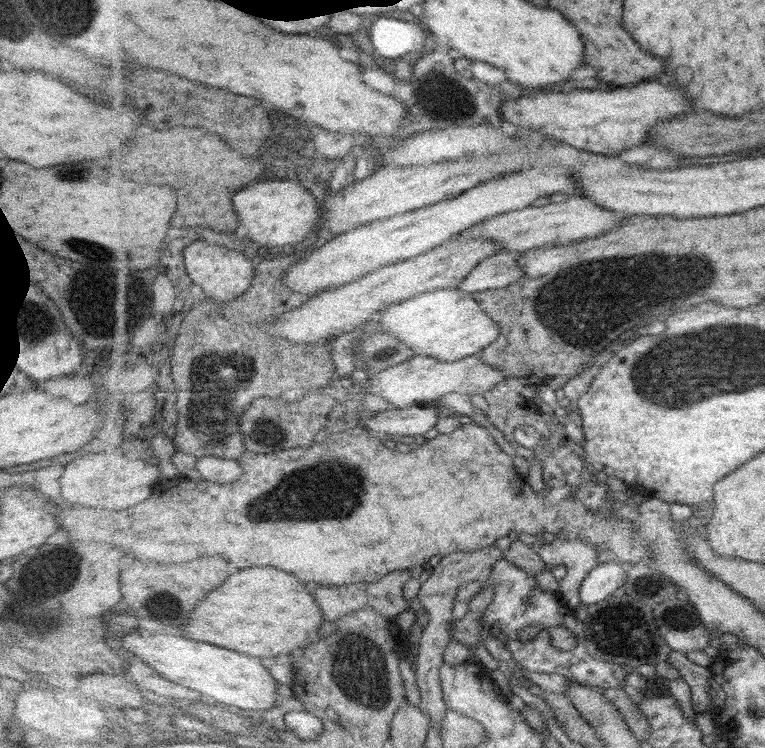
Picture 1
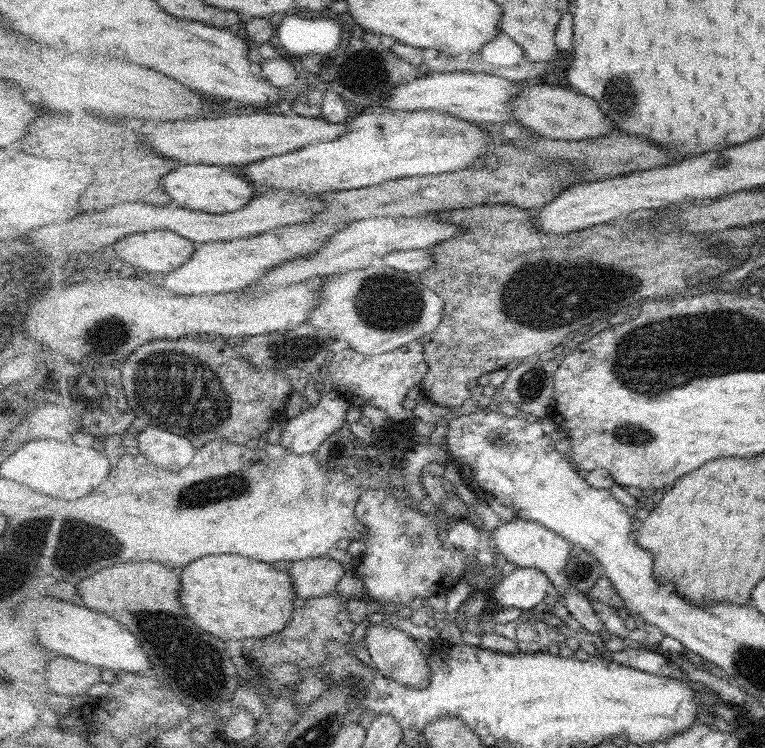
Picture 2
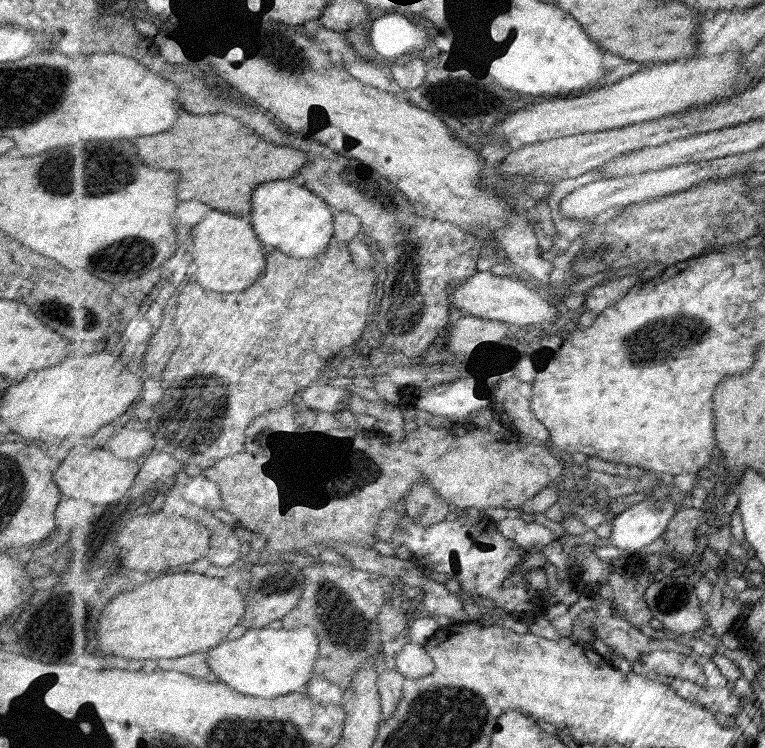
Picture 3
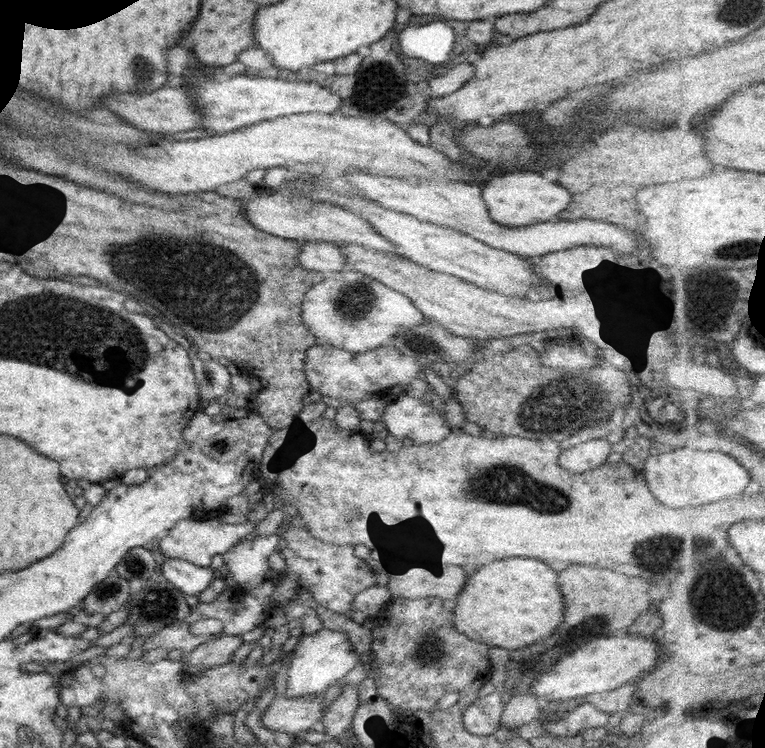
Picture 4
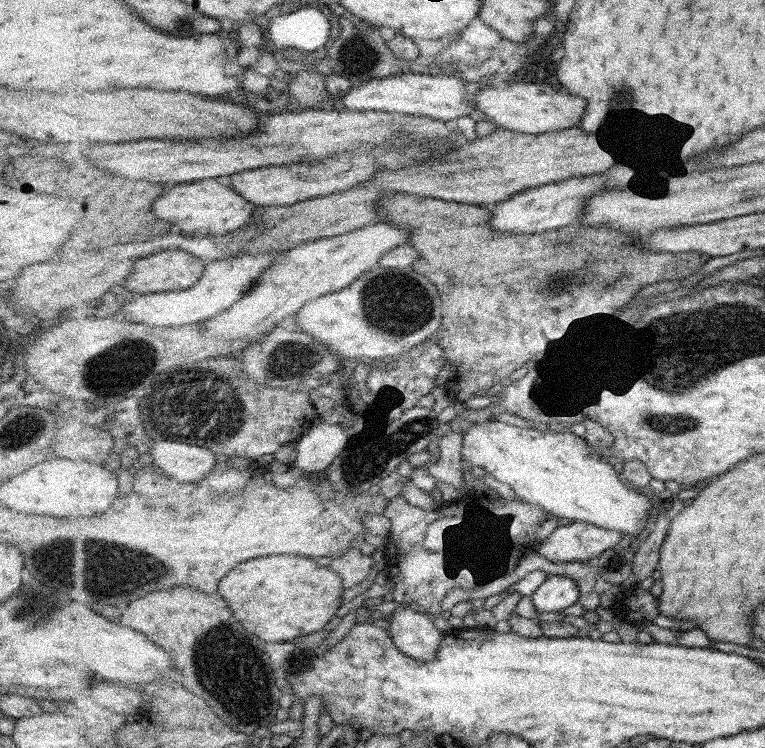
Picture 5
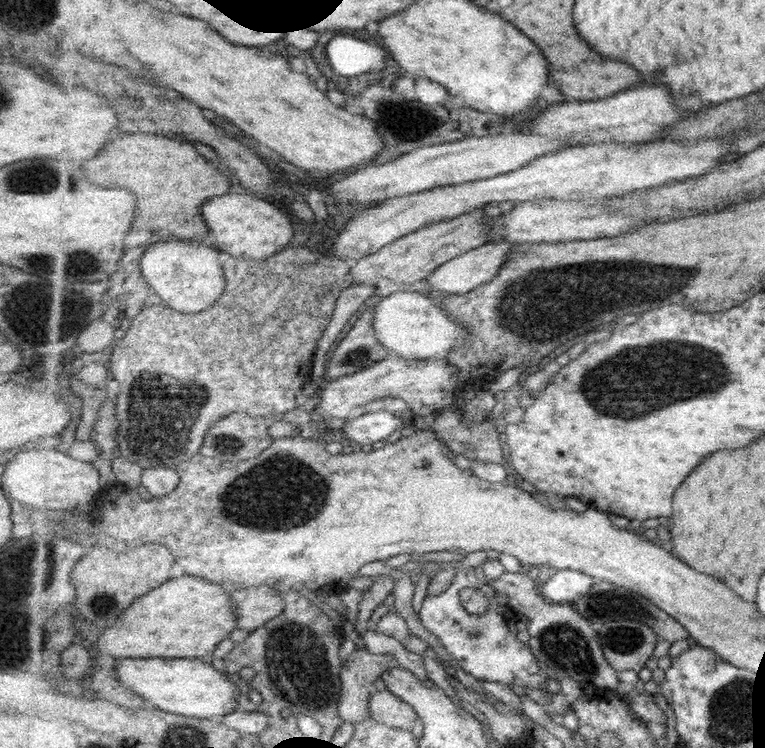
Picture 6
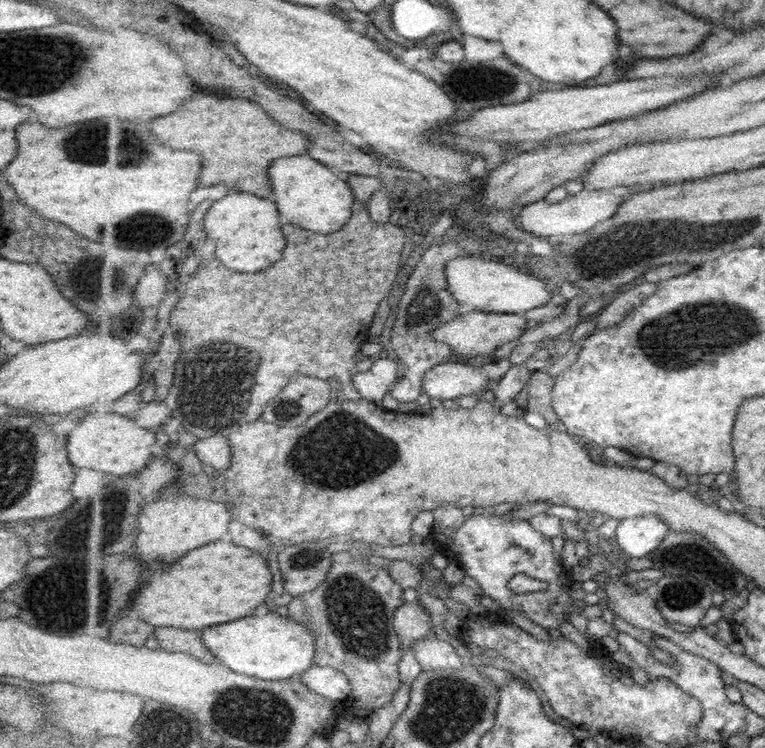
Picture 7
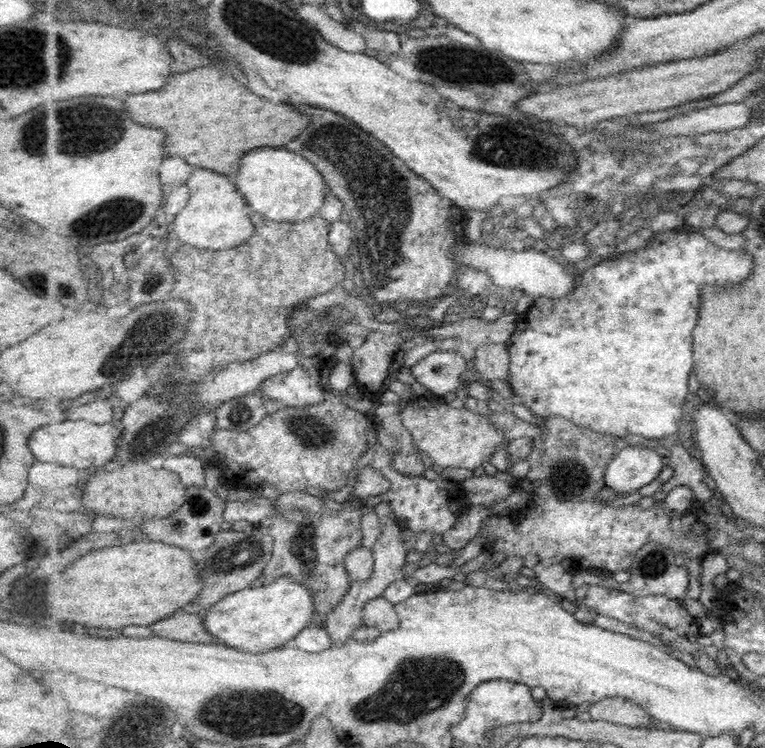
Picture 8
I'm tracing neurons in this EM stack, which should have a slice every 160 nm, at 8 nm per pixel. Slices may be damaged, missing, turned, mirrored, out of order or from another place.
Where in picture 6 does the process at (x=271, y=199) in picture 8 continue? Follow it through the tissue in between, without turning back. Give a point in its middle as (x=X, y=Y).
(x=245, y=226)

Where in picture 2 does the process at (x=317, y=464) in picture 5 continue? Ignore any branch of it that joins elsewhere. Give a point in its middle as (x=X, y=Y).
(x=310, y=430)

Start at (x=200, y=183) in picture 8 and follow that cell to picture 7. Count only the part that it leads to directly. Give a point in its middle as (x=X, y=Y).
(x=249, y=235)

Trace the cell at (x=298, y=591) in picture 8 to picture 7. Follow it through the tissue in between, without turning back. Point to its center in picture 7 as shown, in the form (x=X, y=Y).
(x=273, y=648)

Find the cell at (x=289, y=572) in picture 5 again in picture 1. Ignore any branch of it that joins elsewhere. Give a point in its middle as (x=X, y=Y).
(x=266, y=611)

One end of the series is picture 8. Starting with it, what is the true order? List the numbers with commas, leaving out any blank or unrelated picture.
8, 3, 7, 6, 1, 4, 2, 5

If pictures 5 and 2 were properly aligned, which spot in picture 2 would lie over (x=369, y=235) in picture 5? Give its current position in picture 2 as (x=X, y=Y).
(x=361, y=236)

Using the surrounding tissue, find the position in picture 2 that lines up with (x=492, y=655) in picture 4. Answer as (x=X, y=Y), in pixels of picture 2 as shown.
(x=233, y=651)

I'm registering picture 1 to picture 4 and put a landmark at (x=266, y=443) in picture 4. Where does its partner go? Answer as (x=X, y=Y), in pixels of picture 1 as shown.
(x=518, y=455)

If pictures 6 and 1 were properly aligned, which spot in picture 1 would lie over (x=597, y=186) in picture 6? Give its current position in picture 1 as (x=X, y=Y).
(x=649, y=175)

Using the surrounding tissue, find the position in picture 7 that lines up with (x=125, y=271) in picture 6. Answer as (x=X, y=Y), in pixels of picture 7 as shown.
(x=176, y=235)

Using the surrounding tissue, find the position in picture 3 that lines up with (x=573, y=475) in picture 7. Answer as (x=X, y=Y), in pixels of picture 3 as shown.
(x=553, y=484)

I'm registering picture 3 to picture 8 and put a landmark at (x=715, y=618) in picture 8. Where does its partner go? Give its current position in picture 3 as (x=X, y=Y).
(x=739, y=657)

